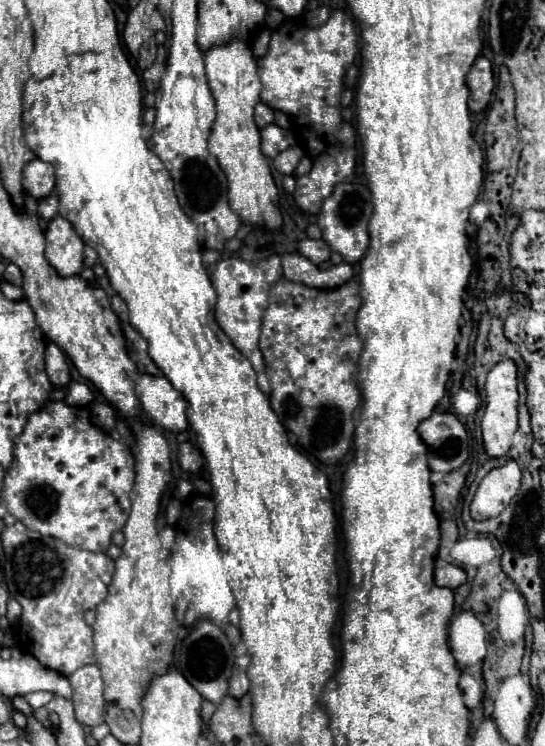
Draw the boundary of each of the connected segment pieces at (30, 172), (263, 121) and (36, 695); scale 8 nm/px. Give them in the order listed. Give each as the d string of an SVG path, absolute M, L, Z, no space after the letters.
M34 158L32 162L26 164L24 168L24 190L36 198L42 200L46 196L50 196L56 188L56 180L54 180L54 168L48 162L42 162L40 158Z
M260 102L260 104L256 106L256 116L254 116L254 118L256 118L256 126L258 126L258 128L264 128L264 126L268 126L268 124L274 122L274 112L272 112L266 104Z
M38 691L27 694L28 698L26 698L28 704L30 704L32 709L37 709L39 707L45 706L48 702L53 698L53 694L51 692L46 691Z

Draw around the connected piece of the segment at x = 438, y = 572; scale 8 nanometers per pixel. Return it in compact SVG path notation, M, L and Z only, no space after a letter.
M442 562L434 568L434 582L442 588L452 588L454 590L454 588L458 588L466 582L466 572L462 568L454 566L454 564Z

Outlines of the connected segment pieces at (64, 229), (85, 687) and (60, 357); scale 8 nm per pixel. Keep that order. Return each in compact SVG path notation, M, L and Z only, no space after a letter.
M56 216L46 230L46 258L62 278L78 276L84 268L84 240L62 216Z
M82 666L70 676L74 688L72 704L76 720L84 726L98 726L104 722L104 682L96 666Z
M56 344L46 346L46 374L56 388L64 388L70 382L70 370L62 350Z

